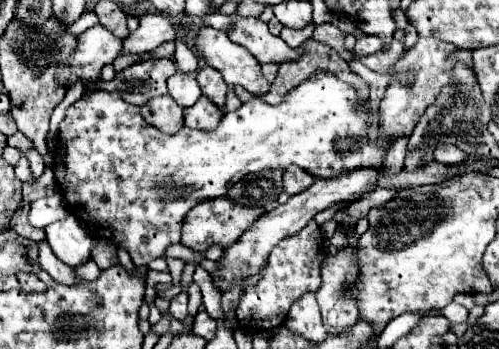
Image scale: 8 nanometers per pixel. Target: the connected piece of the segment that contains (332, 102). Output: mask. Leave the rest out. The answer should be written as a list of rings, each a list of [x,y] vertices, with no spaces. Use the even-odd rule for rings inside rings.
[[[434,34],[428,36],[428,38],[420,36],[418,42],[416,42],[412,48],[404,50],[402,56],[398,58],[398,62],[392,66],[392,72],[388,74],[388,76],[390,76],[390,86],[386,88],[384,98],[380,100],[378,110],[376,110],[376,114],[374,114],[376,120],[378,120],[378,136],[376,136],[376,140],[374,140],[372,146],[370,146],[370,140],[368,140],[368,132],[370,132],[368,120],[370,120],[370,112],[372,112],[372,110],[370,110],[370,100],[364,100],[364,102],[358,104],[358,92],[356,92],[348,82],[340,80],[340,78],[338,78],[334,72],[330,72],[330,70],[318,70],[318,72],[314,72],[314,74],[312,74],[310,78],[306,78],[300,86],[296,86],[294,90],[290,90],[278,106],[266,104],[266,102],[262,102],[260,98],[252,98],[250,102],[242,104],[238,110],[226,112],[226,114],[222,116],[222,122],[218,124],[216,130],[210,130],[210,132],[202,130],[202,132],[200,132],[200,130],[192,130],[192,128],[184,126],[184,128],[182,128],[180,132],[176,132],[174,136],[168,136],[168,134],[156,130],[154,126],[150,126],[148,122],[144,122],[144,118],[140,116],[138,106],[130,106],[130,104],[124,102],[124,100],[120,98],[120,94],[116,94],[116,92],[94,92],[94,94],[86,94],[86,96],[82,96],[78,102],[74,102],[74,104],[66,110],[66,118],[64,118],[62,124],[60,124],[60,132],[58,132],[60,146],[58,146],[58,150],[56,150],[54,176],[56,176],[56,180],[58,180],[58,186],[60,186],[62,194],[64,194],[66,206],[68,206],[68,210],[70,210],[72,214],[76,214],[78,218],[82,218],[82,220],[88,224],[90,230],[96,230],[98,236],[104,236],[104,238],[108,238],[110,242],[114,242],[116,246],[126,248],[126,250],[130,252],[130,256],[132,256],[134,266],[148,266],[148,262],[152,262],[154,258],[164,256],[164,252],[166,252],[166,248],[168,248],[170,244],[180,242],[180,226],[182,226],[186,214],[188,214],[196,204],[206,202],[206,200],[212,200],[212,198],[224,196],[226,190],[228,190],[234,182],[238,182],[238,178],[244,178],[244,176],[250,174],[250,172],[260,172],[260,170],[266,170],[266,168],[286,168],[286,166],[290,166],[290,164],[296,164],[296,166],[300,166],[304,172],[308,172],[312,178],[332,178],[332,176],[338,176],[340,172],[356,170],[356,168],[362,168],[362,166],[366,166],[366,168],[380,168],[380,164],[384,162],[386,152],[390,150],[390,146],[392,146],[396,140],[400,140],[400,138],[412,134],[412,130],[414,130],[414,126],[418,124],[420,116],[424,114],[424,110],[426,110],[428,106],[432,106],[432,104],[436,102],[436,98],[440,96],[442,88],[454,88],[454,90],[458,90],[458,88],[462,86],[462,84],[452,76],[452,68],[454,68],[456,62],[462,62],[464,66],[472,68],[472,50],[458,48],[458,46],[454,46],[452,42],[438,42],[438,38],[436,38]],[[410,74],[414,74],[414,80],[412,80],[412,82],[408,82],[408,76],[410,76]]]

